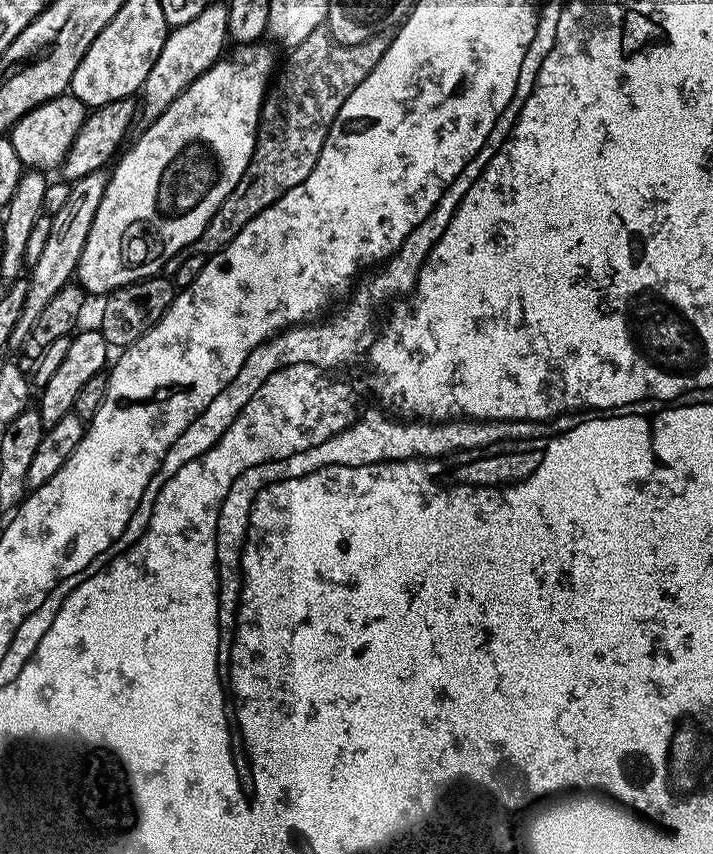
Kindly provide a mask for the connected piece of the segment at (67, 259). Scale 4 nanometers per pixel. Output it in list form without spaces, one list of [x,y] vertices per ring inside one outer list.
[[[101,170],[91,172],[82,178],[71,181],[70,194],[66,203],[57,212],[51,213],[50,235],[46,247],[38,262],[30,265],[30,283],[26,302],[22,306],[22,318],[18,318],[18,326],[14,326],[12,344],[19,346],[31,337],[35,322],[45,310],[50,300],[76,275],[76,267],[82,258],[82,246],[86,246],[86,238],[90,234],[90,226],[94,226],[94,214],[98,214],[98,205],[102,202],[102,194],[106,194],[109,173]]]

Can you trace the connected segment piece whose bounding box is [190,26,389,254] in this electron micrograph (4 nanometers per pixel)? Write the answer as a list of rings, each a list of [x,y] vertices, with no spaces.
[[[322,26],[318,30],[314,30],[314,34],[309,34],[303,42],[298,42],[298,46],[290,49],[285,55],[288,57],[285,58],[284,65],[281,68],[279,65],[270,87],[265,91],[264,105],[260,108],[260,125],[256,128],[254,154],[246,166],[238,186],[234,186],[234,190],[230,190],[230,194],[226,194],[222,206],[218,206],[218,210],[214,210],[214,218],[210,218],[206,230],[202,230],[200,237],[190,245],[192,252],[205,254],[219,252],[238,235],[242,226],[246,226],[246,222],[250,222],[255,216],[262,214],[262,210],[266,210],[275,200],[282,198],[282,194],[286,194],[286,190],[294,190],[294,186],[298,186],[307,178],[310,170],[314,170],[314,166],[318,162],[318,154],[322,154],[322,146],[326,142],[328,131],[338,110],[342,110],[346,98],[350,98],[350,94],[354,94],[354,90],[364,81],[366,74],[370,74],[370,70],[374,70],[374,66],[378,66],[382,54],[386,54],[388,42],[389,37],[381,34],[372,36],[366,42],[340,44],[328,33],[327,27]]]

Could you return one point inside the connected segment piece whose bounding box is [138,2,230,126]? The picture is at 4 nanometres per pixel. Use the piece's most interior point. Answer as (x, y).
(191, 49)

